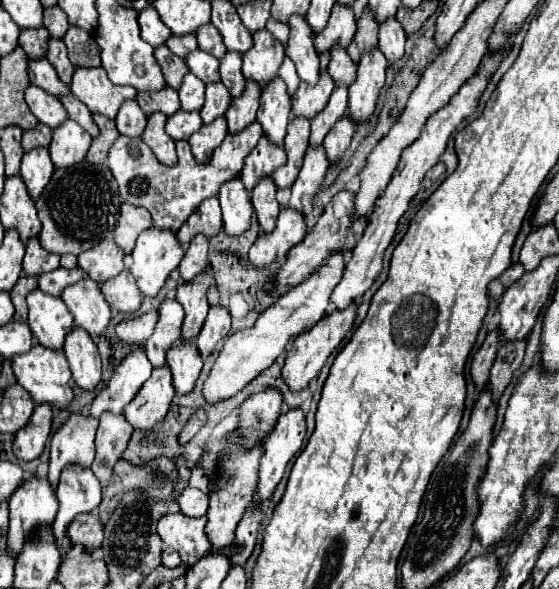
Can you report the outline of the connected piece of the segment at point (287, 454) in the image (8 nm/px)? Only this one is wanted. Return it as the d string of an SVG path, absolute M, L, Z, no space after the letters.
M291 408L279 416L275 428L263 442L265 454L261 458L259 484L257 484L257 496L261 500L267 500L273 494L275 486L279 484L285 472L287 462L301 450L305 432L307 424L301 408Z

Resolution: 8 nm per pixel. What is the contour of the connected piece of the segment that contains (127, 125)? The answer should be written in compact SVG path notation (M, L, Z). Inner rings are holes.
M129 100L121 106L117 118L115 118L117 130L123 136L131 136L131 138L139 138L147 126L147 116L141 110L141 106L135 100Z

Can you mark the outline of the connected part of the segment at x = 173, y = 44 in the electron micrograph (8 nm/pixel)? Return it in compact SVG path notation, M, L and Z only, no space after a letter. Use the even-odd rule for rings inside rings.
M189 34L189 36L171 36L169 42L167 42L167 48L177 54L179 58L185 58L189 52L197 50L199 44L197 44L197 38L195 34Z

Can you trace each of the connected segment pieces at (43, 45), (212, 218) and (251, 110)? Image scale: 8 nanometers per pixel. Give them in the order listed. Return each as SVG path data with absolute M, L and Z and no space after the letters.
M37 28L37 30L23 30L21 32L21 48L27 52L29 58L39 60L45 58L47 54L47 46L49 46L49 32L45 28Z
M209 198L205 202L201 202L201 206L187 218L185 226L177 232L177 240L187 250L189 242L197 234L211 238L211 236L217 236L221 232L221 226L223 226L223 220L221 220L219 202L217 202L217 198Z
M247 82L241 98L233 98L229 110L225 112L231 134L239 134L241 130L245 130L245 126L253 124L255 112L259 108L259 96L261 96L261 86L257 82Z

